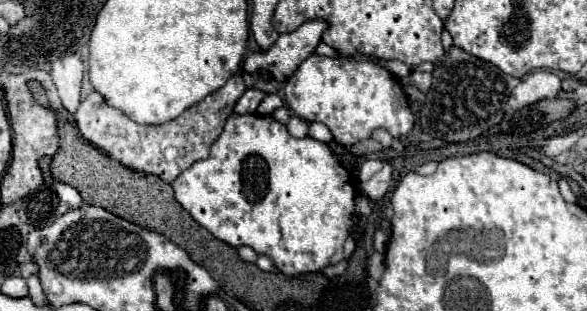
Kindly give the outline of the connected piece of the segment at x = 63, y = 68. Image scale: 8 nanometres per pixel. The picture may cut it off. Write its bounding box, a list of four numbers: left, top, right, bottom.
[51,53,85,113]

